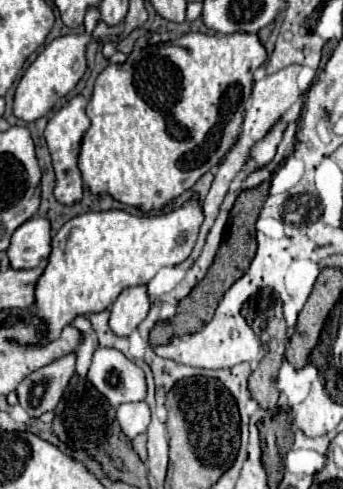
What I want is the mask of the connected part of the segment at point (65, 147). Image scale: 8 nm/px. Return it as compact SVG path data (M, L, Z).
M84 95L72 97L62 109L58 109L50 117L50 121L44 129L44 139L48 143L48 149L50 149L50 155L52 155L52 167L54 167L54 173L56 173L54 197L62 205L72 205L72 203L80 201L82 193L84 193L82 177L80 171L78 171L76 159L78 159L82 135L90 127L90 119L86 115L86 105L88 105L88 97L84 97Z

